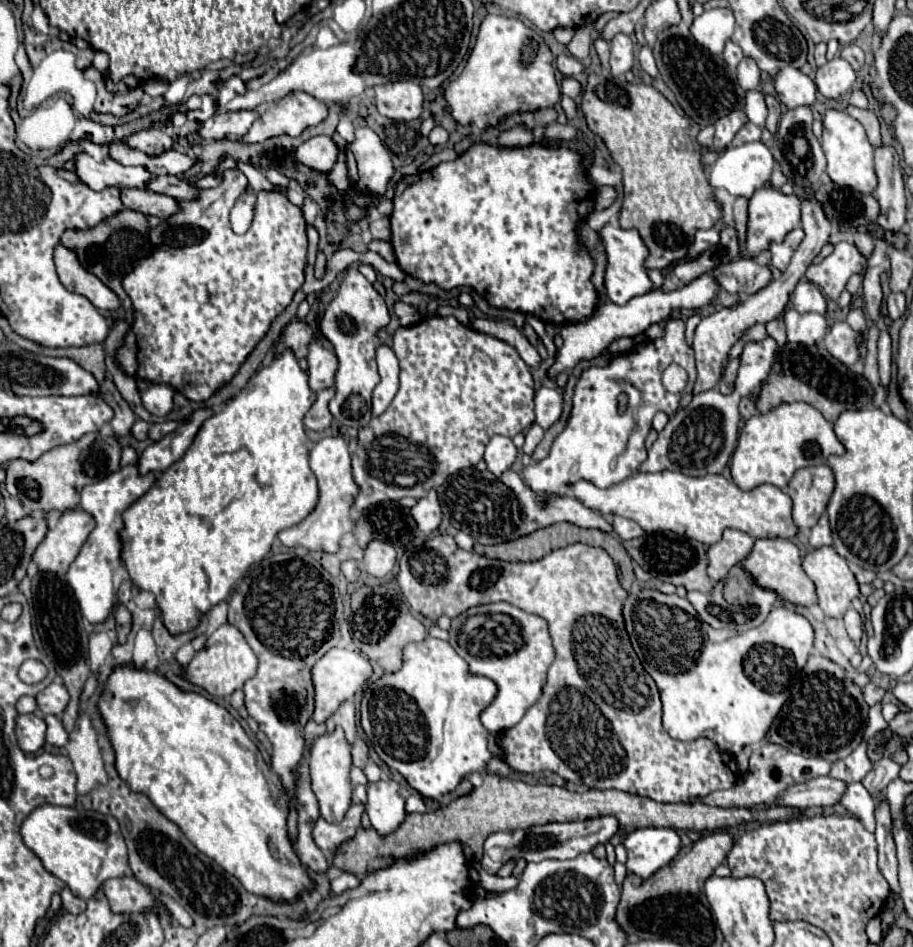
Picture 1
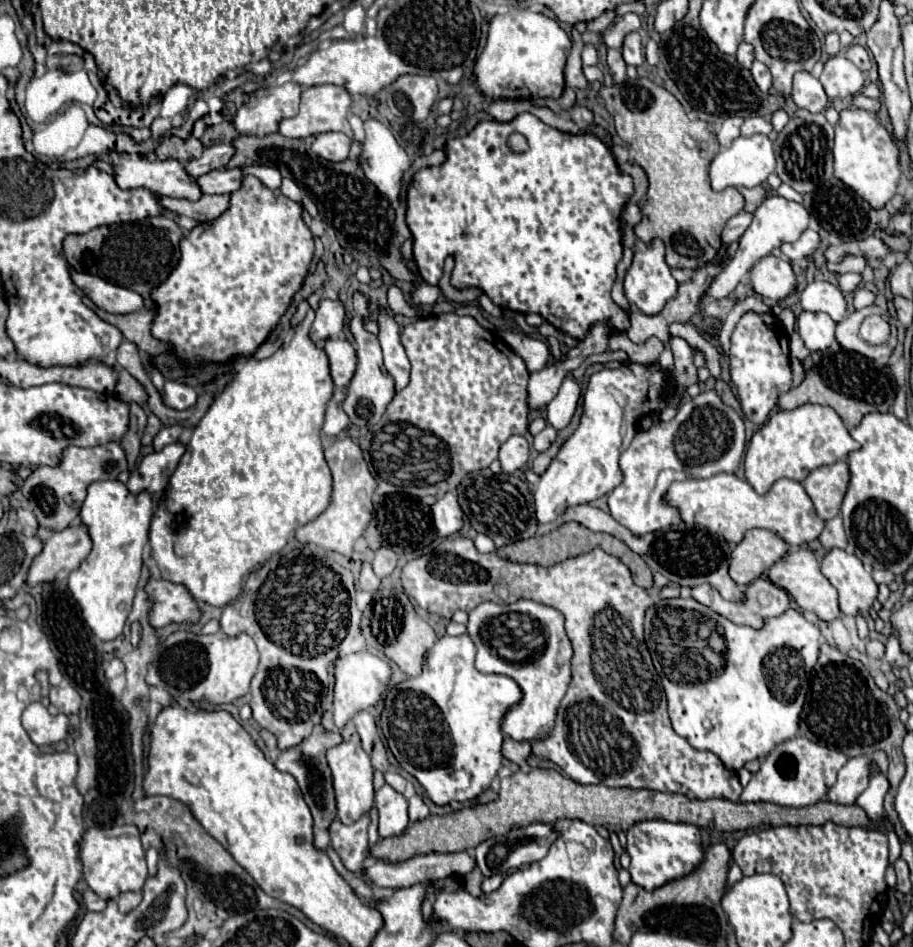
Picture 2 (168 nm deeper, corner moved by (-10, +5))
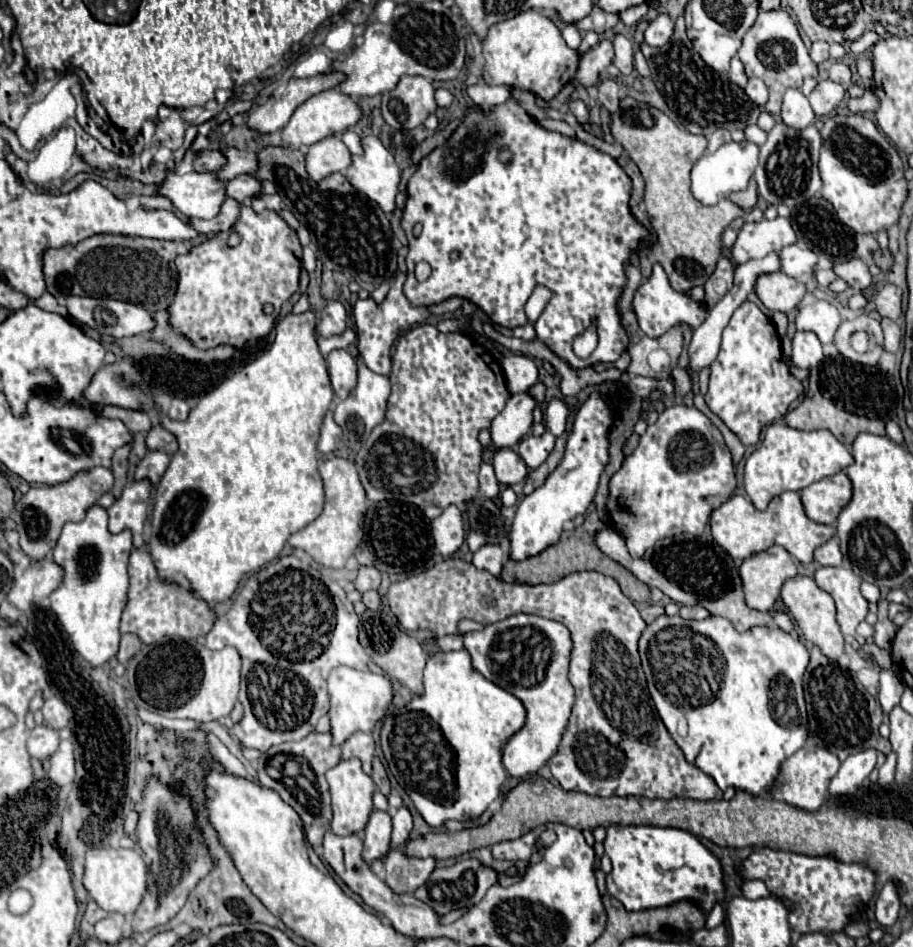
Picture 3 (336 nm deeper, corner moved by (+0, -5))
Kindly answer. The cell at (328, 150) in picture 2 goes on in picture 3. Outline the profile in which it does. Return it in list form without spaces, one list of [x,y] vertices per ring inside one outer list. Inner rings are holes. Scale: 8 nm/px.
[[[337,136],[325,138],[309,146],[307,152],[307,172],[313,180],[321,180],[333,172],[345,172],[349,162],[351,154]]]

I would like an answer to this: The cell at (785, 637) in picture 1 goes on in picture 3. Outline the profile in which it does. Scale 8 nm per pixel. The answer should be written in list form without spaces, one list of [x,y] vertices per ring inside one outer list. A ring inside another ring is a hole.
[[[663,614],[655,618],[651,624],[647,624],[647,628],[643,630],[639,638],[639,654],[643,660],[643,670],[647,676],[651,698],[671,738],[683,750],[685,760],[699,766],[705,774],[709,774],[721,790],[725,790],[727,786],[735,786],[751,794],[763,794],[771,784],[775,784],[779,776],[779,764],[807,742],[807,710],[805,710],[805,700],[803,700],[803,676],[809,664],[809,652],[803,646],[803,642],[791,636],[789,632],[783,632],[777,626],[753,626],[751,630],[739,632],[727,618],[719,618],[719,616],[709,616],[705,620],[683,620],[681,616]]]

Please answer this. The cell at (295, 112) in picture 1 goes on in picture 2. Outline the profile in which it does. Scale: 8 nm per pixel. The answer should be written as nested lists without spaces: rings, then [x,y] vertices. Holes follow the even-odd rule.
[[[321,84],[321,86],[311,86],[303,90],[301,94],[301,110],[295,118],[283,120],[279,124],[279,132],[287,138],[307,138],[307,136],[317,136],[323,132],[343,132],[351,136],[351,128],[347,122],[351,110],[351,94],[335,84]]]

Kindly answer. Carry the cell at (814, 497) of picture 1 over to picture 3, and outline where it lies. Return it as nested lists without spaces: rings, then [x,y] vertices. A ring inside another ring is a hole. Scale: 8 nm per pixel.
[[[845,472],[827,476],[803,488],[801,502],[805,514],[817,524],[835,524],[841,508],[851,500],[851,482]]]

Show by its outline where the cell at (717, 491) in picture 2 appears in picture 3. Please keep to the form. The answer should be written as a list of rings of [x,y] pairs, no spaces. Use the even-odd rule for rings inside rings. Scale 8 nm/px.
[[[783,492],[775,496],[769,502],[767,510],[757,510],[749,498],[733,494],[719,508],[711,512],[709,524],[713,540],[719,542],[719,546],[723,546],[723,550],[727,550],[727,554],[731,554],[731,558],[737,560],[745,560],[753,552],[761,552],[773,544],[779,544],[801,564],[807,564],[813,560],[813,550],[835,534],[833,526],[817,524],[807,518],[797,492]]]

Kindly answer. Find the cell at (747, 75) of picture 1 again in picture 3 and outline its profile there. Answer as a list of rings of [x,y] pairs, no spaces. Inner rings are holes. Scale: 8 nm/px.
[[[749,78],[747,86],[745,86],[745,94],[757,104],[757,106],[763,106],[767,102],[767,86],[763,80],[759,78]]]

